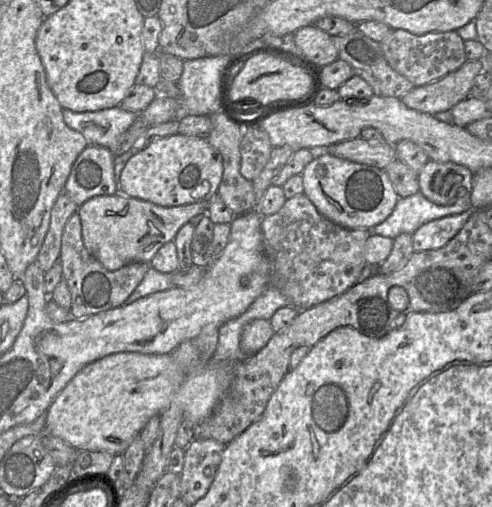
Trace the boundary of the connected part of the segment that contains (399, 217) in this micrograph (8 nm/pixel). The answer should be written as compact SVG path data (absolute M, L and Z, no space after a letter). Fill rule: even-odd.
M420 192L397 200L394 210L390 216L374 226L370 234L381 235L391 239L402 233L412 236L414 252L434 250L445 246L464 226L472 214L472 203L470 194L460 198L449 206L437 205L426 199Z

